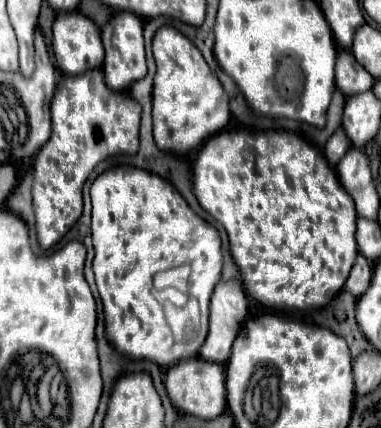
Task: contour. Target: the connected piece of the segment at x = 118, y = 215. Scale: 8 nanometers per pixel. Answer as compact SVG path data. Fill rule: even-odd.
M118 166L102 172L94 180L90 192L92 192L92 240L96 250L92 268L96 276L98 294L104 306L104 330L106 330L108 342L114 346L116 352L132 360L150 360L162 368L170 368L180 360L196 358L208 334L210 296L222 272L218 230L210 228L206 220L194 214L192 208L186 204L186 200L178 196L178 190L166 184L166 180L132 166ZM182 264L190 264L188 296L194 296L198 300L201 321L198 328L193 323L188 323L184 329L184 339L177 341L168 326L162 300L183 300L180 296L184 294L172 287L157 290L152 286L152 278L158 272L164 272Z

